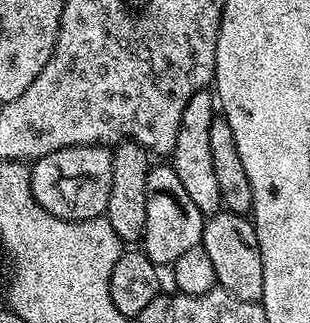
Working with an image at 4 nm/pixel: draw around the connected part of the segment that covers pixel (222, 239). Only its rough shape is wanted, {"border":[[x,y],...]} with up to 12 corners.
{"border":[[220,209],[201,246],[215,282],[241,301],[265,289],[261,245],[247,215]]}

